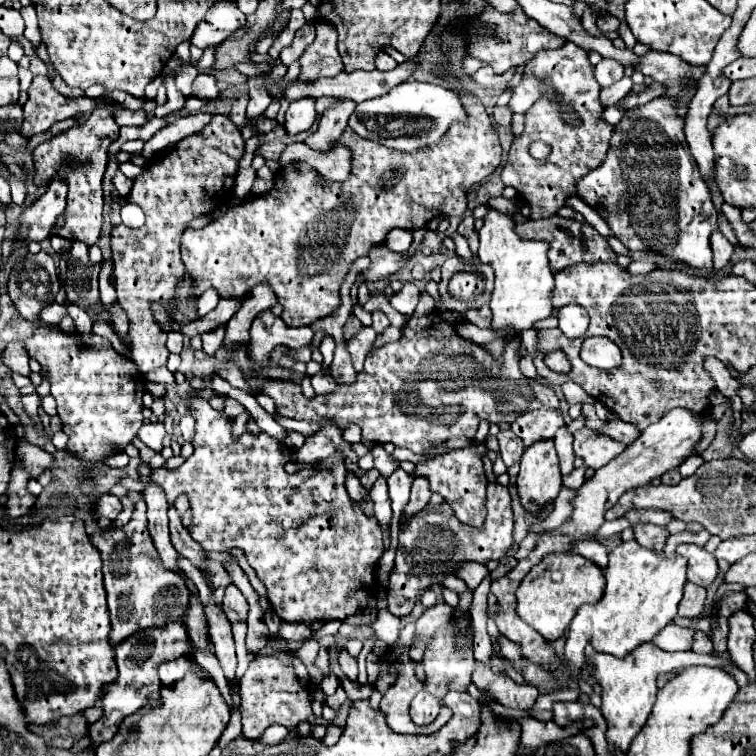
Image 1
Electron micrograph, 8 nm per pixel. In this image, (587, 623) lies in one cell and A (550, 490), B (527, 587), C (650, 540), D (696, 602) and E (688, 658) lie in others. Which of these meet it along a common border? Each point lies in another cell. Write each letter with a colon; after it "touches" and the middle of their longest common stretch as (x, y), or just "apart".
A: apart
B: touches (589, 603)
C: touches (650, 548)
D: touches (681, 598)
E: touches (609, 653)

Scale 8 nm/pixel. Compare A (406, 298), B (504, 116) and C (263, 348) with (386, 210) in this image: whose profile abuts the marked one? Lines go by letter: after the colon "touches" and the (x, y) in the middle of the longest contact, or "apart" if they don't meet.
A: apart
B: touches (492, 120)
C: touches (290, 325)

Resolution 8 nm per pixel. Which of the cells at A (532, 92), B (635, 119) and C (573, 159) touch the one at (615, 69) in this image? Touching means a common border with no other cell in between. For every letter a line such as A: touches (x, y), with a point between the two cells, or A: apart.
A: apart
B: apart
C: touches (595, 78)

